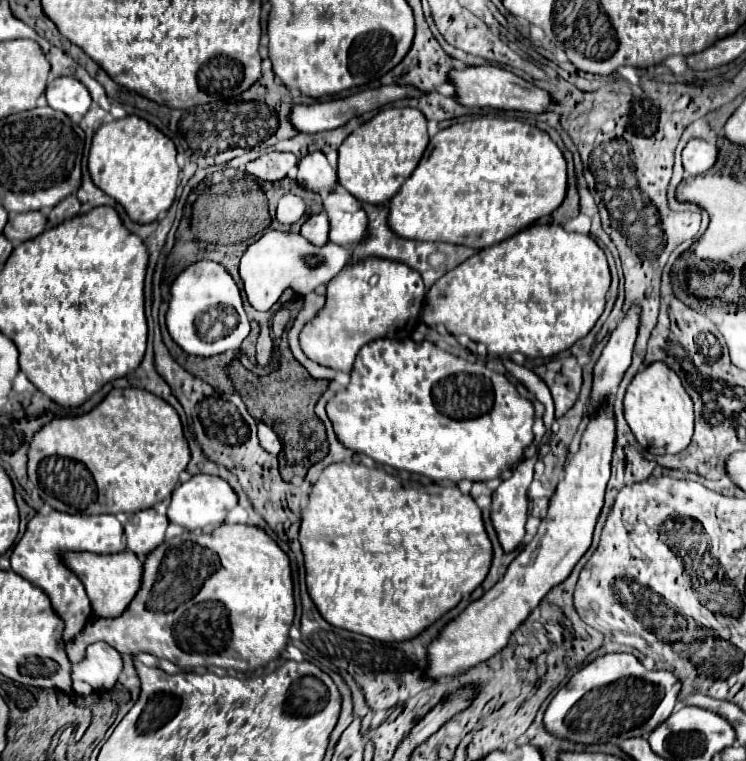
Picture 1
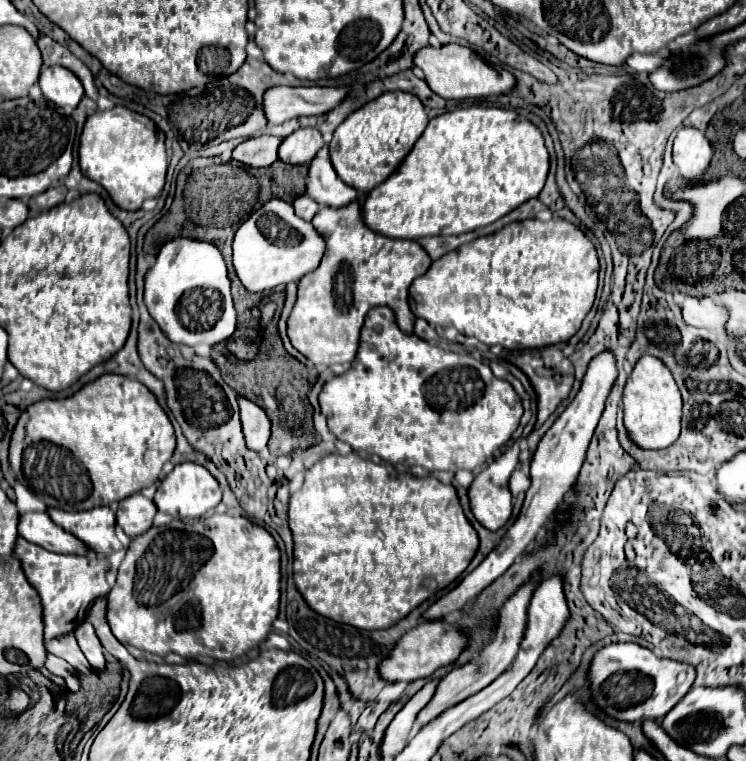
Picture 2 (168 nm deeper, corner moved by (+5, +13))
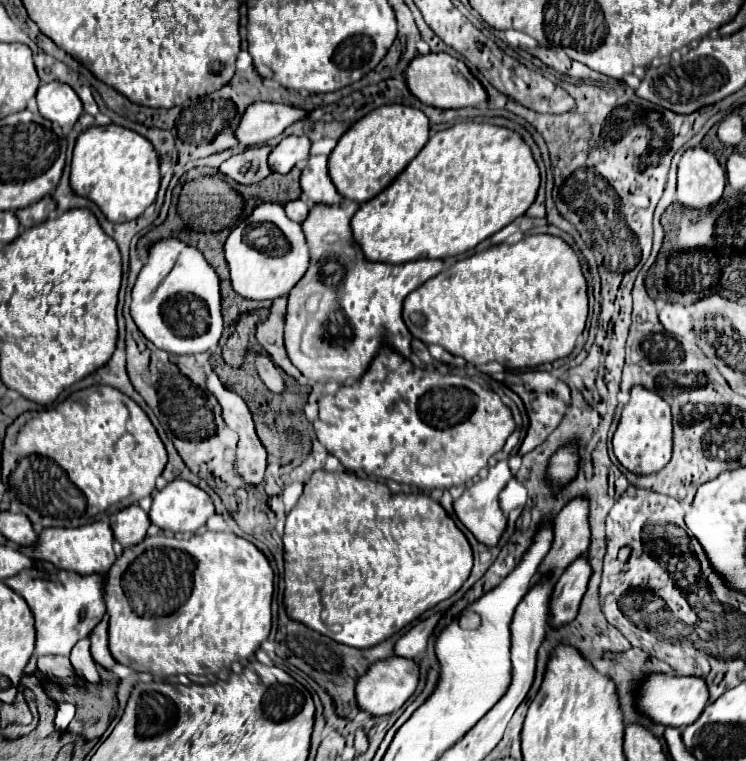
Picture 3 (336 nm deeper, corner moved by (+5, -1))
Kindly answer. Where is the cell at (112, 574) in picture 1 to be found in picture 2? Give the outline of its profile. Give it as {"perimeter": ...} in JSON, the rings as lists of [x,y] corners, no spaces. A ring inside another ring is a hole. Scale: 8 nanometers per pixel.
{"perimeter":[[[46,512],[22,514],[18,534],[36,546],[42,546],[48,552],[88,556],[88,546],[80,542],[76,536],[64,532],[64,528],[56,526]]]}

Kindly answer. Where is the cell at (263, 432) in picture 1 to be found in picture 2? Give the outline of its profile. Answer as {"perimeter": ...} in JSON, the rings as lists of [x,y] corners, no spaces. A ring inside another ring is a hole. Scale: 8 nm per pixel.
{"perimeter":[[[240,398],[240,420],[248,448],[256,452],[264,450],[270,440],[270,426],[272,426],[266,412],[254,402]]]}

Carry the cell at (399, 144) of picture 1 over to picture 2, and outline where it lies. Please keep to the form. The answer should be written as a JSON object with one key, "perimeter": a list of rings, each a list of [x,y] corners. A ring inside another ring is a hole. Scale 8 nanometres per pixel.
{"perimeter":[[[386,92],[376,100],[364,104],[352,112],[334,132],[330,142],[330,160],[336,174],[356,188],[358,192],[370,192],[382,184],[408,156],[420,134],[428,124],[422,102],[410,92]]]}

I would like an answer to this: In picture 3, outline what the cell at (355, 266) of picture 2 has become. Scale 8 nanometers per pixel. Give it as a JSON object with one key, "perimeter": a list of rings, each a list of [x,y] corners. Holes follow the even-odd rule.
{"perimeter":[[[310,156],[300,174],[300,186],[314,206],[302,222],[306,244],[310,250],[310,266],[288,294],[284,342],[292,364],[310,380],[334,378],[344,384],[348,378],[358,380],[374,360],[374,356],[388,346],[402,358],[410,358],[410,332],[402,320],[404,298],[436,276],[442,260],[412,260],[404,264],[368,262],[356,248],[354,258],[346,256],[342,244],[350,242],[350,220],[358,210],[358,202],[344,200],[336,192],[328,176],[328,156]],[[326,234],[338,236],[338,242],[326,242]]]}

